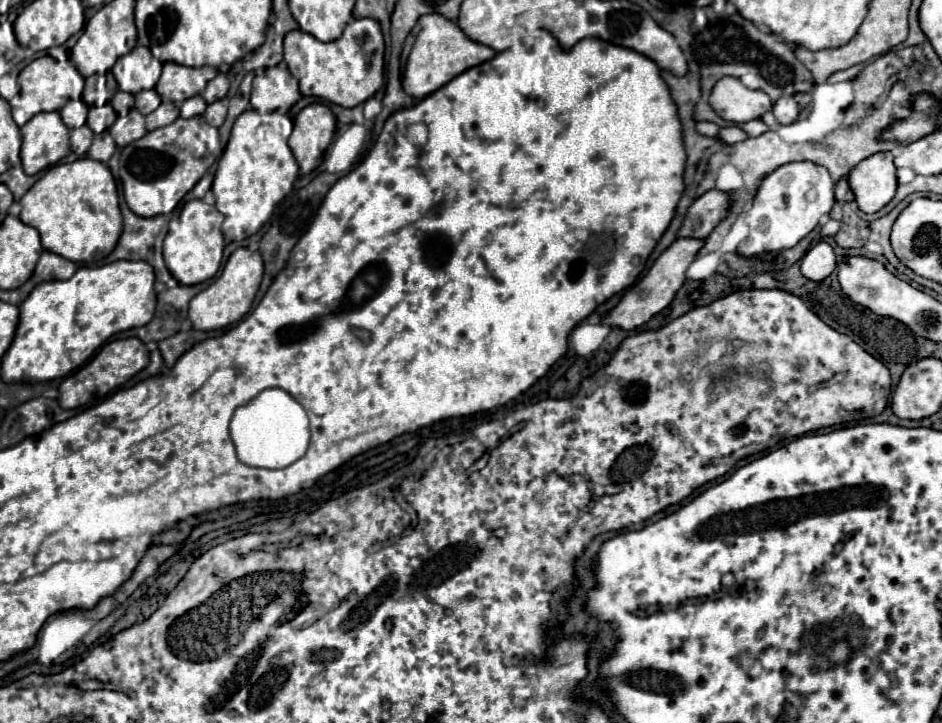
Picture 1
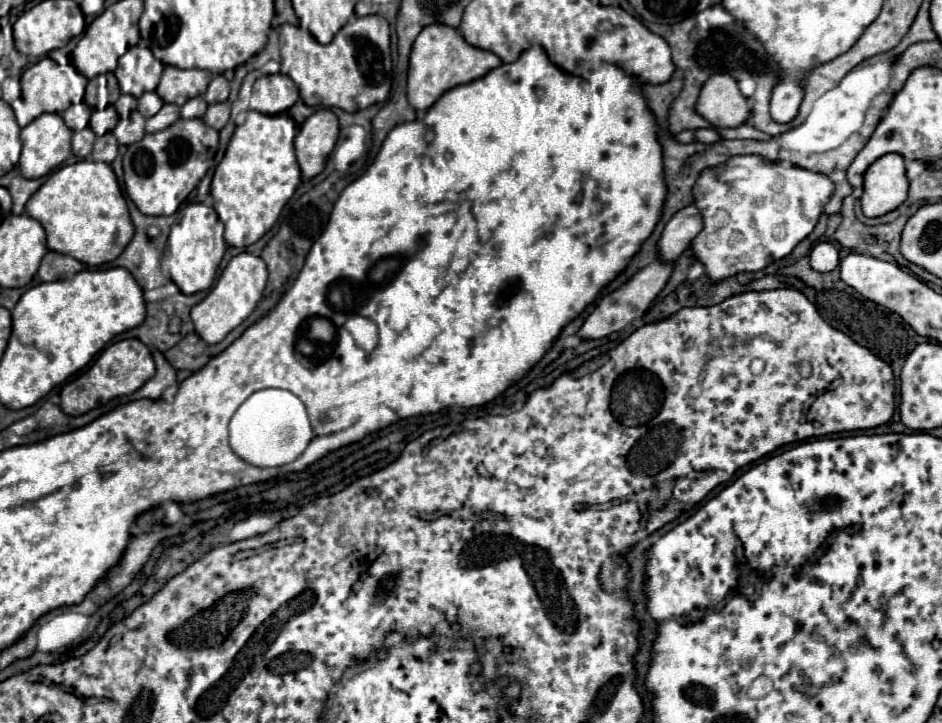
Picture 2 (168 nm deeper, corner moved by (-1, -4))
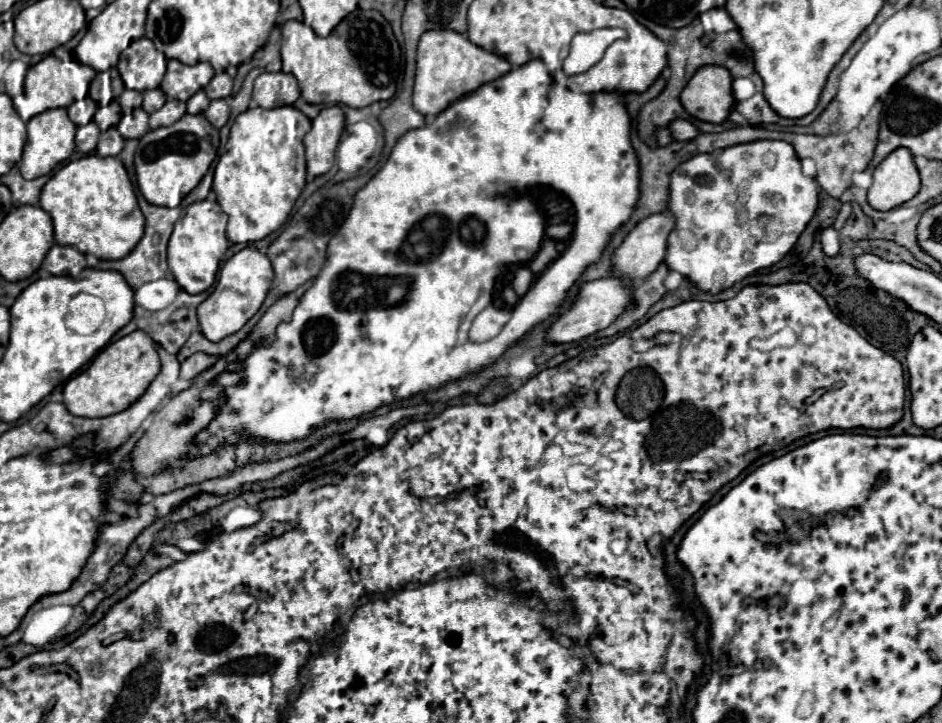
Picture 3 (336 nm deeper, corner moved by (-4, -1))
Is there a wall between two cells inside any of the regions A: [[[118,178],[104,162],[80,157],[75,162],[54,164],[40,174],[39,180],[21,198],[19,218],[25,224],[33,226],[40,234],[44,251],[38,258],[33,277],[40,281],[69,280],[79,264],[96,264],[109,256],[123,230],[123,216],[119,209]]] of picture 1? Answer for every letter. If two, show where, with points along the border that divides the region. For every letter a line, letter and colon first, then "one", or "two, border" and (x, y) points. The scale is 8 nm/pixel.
A: two, border (44, 251), (53, 251), (78, 264)

